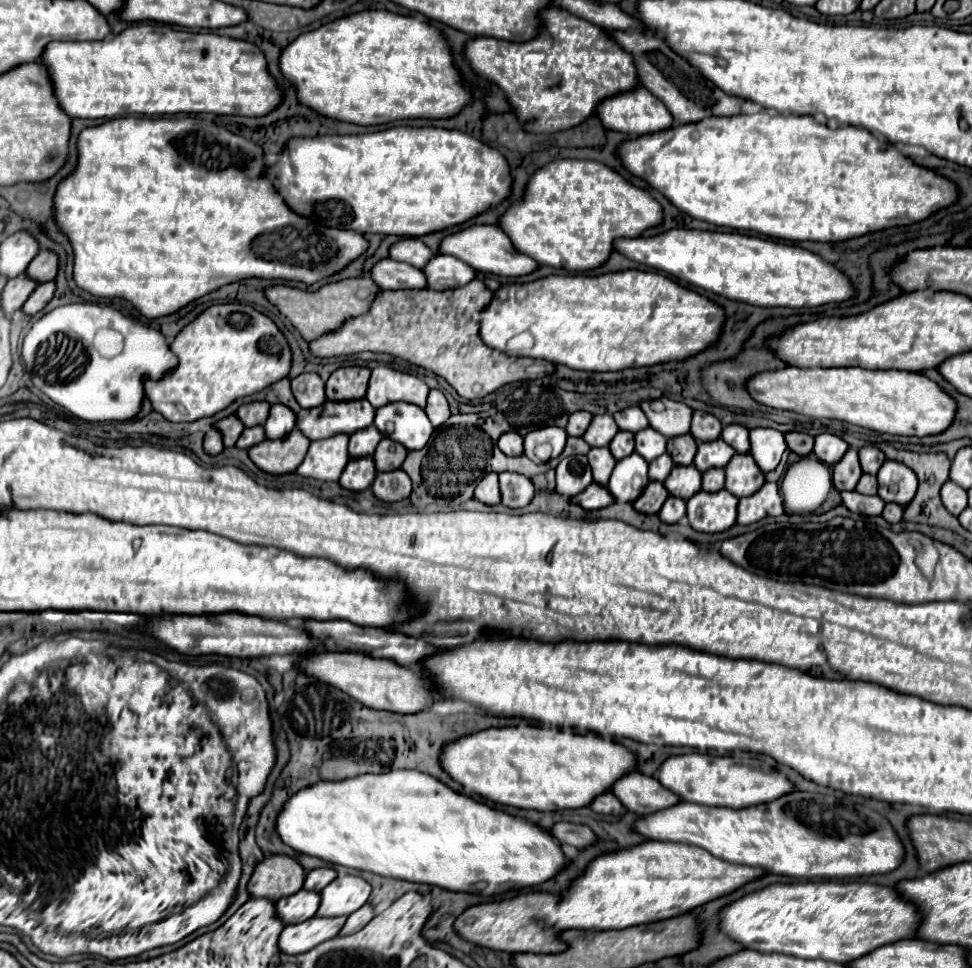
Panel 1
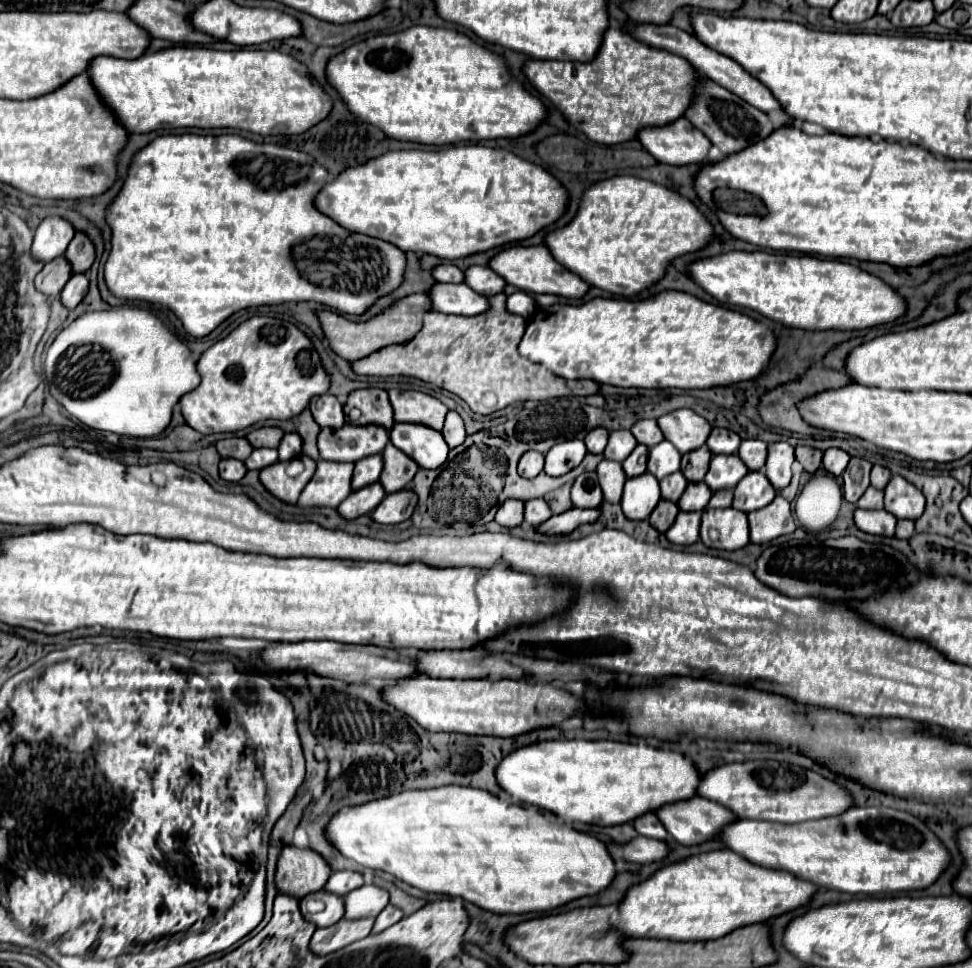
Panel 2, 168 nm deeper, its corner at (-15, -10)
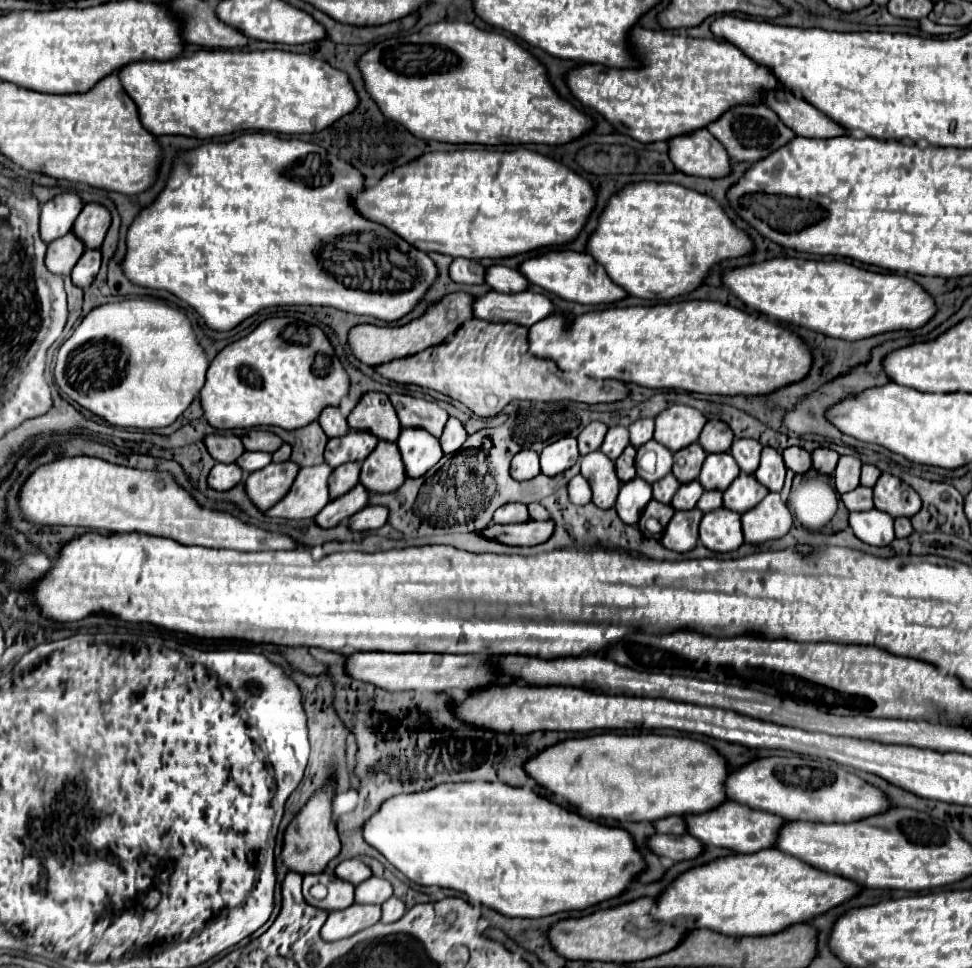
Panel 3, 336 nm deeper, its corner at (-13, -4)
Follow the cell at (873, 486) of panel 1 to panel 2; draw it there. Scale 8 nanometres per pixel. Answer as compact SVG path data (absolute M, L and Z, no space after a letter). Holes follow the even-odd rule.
M869 487L863 497L857 501L859 509L883 509L883 491Z

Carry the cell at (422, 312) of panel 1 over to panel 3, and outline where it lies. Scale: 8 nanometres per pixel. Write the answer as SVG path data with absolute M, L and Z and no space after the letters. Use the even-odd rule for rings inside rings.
M475 317L455 329L443 343L431 345L417 355L381 363L375 367L375 371L391 381L415 383L459 399L479 417L497 415L515 399L613 403L623 399L629 391L627 383L615 379L575 377L575 381L567 381L565 373L555 363L533 357L527 351L527 327L517 323L491 323Z

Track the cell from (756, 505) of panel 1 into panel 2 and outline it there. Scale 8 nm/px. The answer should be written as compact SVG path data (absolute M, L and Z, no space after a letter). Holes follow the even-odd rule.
M777 495L767 507L747 513L751 543L769 543L781 535L789 535L797 529L797 523L791 513L787 499Z

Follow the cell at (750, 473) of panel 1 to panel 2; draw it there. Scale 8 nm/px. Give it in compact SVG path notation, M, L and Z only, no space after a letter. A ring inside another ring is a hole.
M749 471L733 489L733 507L743 513L751 513L769 505L775 495L777 493L763 471Z

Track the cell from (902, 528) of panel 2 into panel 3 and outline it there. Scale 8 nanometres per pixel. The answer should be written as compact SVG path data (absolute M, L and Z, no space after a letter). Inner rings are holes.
M897 517L895 519L895 535L897 537L909 537L913 533L911 521L907 517Z

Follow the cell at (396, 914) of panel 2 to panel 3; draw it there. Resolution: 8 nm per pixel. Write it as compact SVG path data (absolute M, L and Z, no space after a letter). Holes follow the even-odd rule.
M391 897L383 903L383 915L381 915L381 923L393 923L397 919L401 919L405 913L405 905L397 899L397 897Z

